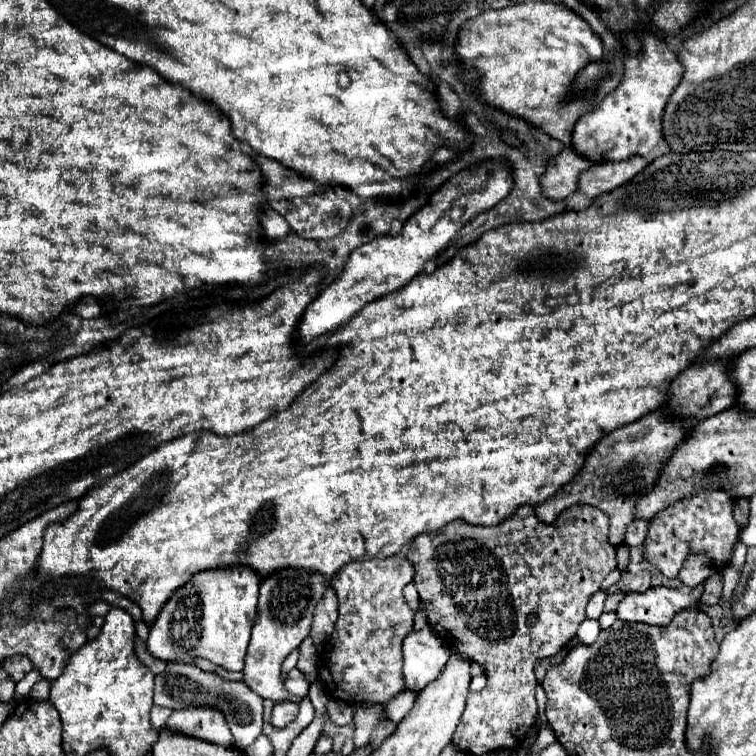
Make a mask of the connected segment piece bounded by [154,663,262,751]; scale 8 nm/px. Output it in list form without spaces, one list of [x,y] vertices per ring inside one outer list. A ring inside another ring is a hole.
[[[168,663],[166,671],[156,675],[154,705],[168,707],[168,709],[200,707],[200,705],[218,707],[228,717],[228,725],[234,735],[234,745],[242,751],[246,751],[262,733],[262,697],[258,697],[254,691],[250,691],[248,685],[244,685],[244,683],[226,681],[214,673],[198,669],[196,665]]]

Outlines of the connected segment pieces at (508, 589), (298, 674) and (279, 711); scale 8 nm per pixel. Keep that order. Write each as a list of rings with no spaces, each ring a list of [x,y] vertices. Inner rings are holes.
[[[524,505],[522,509],[518,509],[518,513],[510,519],[506,519],[502,525],[496,527],[484,527],[484,525],[470,525],[464,521],[452,521],[448,525],[444,525],[438,531],[430,531],[430,533],[422,533],[412,541],[412,547],[408,551],[408,561],[414,565],[414,585],[418,589],[418,595],[422,601],[430,601],[432,603],[432,611],[430,611],[430,627],[438,633],[438,637],[452,649],[452,651],[460,651],[464,655],[468,655],[472,661],[480,663],[486,671],[488,677],[488,685],[486,689],[482,689],[480,693],[470,693],[468,701],[466,701],[466,709],[462,713],[462,719],[456,727],[454,739],[452,743],[458,745],[464,753],[472,753],[472,755],[484,755],[484,753],[492,753],[496,749],[510,749],[510,747],[518,747],[524,743],[524,739],[528,737],[528,731],[536,725],[536,715],[538,715],[538,705],[536,705],[536,697],[534,697],[534,689],[536,689],[536,677],[534,677],[534,663],[542,657],[550,657],[556,655],[562,647],[566,647],[566,643],[570,643],[570,639],[576,635],[578,625],[586,619],[586,603],[590,601],[590,597],[600,589],[604,577],[616,569],[616,549],[608,543],[608,517],[604,513],[600,513],[598,509],[590,507],[590,505],[572,505],[568,509],[564,509],[560,513],[560,517],[554,523],[542,523],[538,521],[534,507]],[[530,613],[538,615],[538,623],[534,627],[526,625],[526,617]]]
[[[300,669],[288,671],[284,685],[286,685],[286,689],[288,689],[292,695],[296,695],[296,697],[300,697],[300,699],[304,699],[304,697],[308,695],[308,689],[310,689],[310,681],[308,681],[308,677],[306,677]]]
[[[280,701],[280,703],[274,703],[274,711],[272,711],[272,719],[270,723],[274,727],[284,727],[288,723],[292,723],[296,717],[292,717],[296,713],[294,705],[290,701]]]

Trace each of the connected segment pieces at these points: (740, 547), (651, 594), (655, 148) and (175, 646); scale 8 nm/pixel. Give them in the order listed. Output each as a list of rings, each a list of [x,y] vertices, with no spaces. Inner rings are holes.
[[[738,541],[738,545],[734,545],[734,553],[732,553],[730,561],[728,561],[728,567],[742,569],[744,561],[746,561],[746,545],[742,541]]]
[[[706,583],[696,585],[692,591],[674,587],[650,587],[644,593],[626,593],[616,609],[618,619],[646,625],[666,625],[676,613],[694,607]]]
[[[644,35],[642,53],[638,57],[624,57],[624,77],[620,85],[608,93],[594,111],[578,119],[572,131],[572,149],[592,163],[622,161],[632,155],[646,157],[650,163],[668,153],[668,147],[662,141],[660,119],[670,93],[682,79],[682,73],[684,69],[676,53],[658,37]]]
[[[204,569],[174,591],[166,607],[150,625],[148,651],[162,661],[190,661],[202,657],[226,671],[242,671],[250,629],[256,617],[260,577],[254,569]]]

